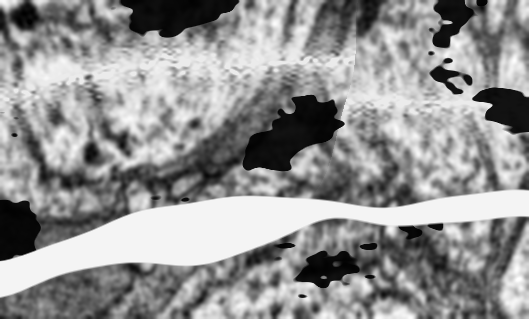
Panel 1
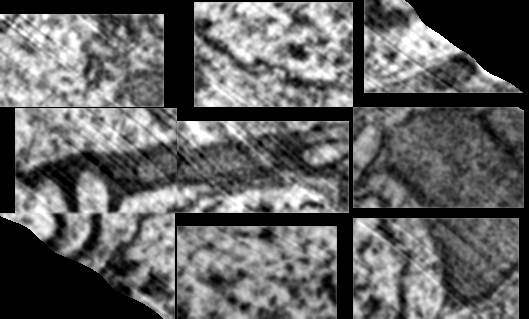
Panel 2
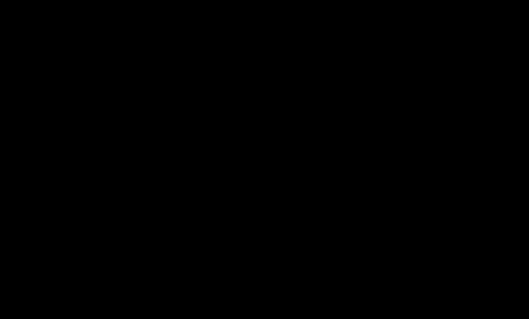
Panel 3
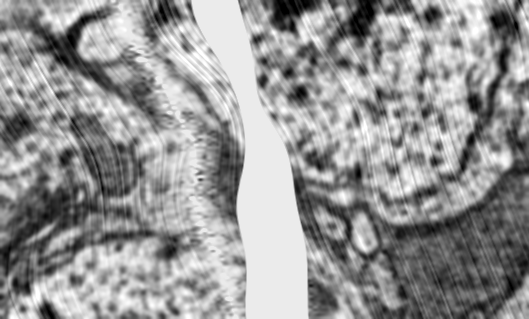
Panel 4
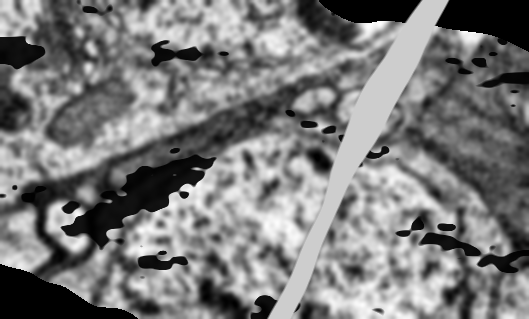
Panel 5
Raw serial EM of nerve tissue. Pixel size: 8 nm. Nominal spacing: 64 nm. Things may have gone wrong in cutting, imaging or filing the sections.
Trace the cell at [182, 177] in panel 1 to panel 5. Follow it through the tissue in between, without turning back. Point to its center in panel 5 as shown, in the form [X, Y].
[311, 100]

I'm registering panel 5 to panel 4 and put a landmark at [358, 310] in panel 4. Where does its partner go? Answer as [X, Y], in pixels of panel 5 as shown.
[381, 37]

